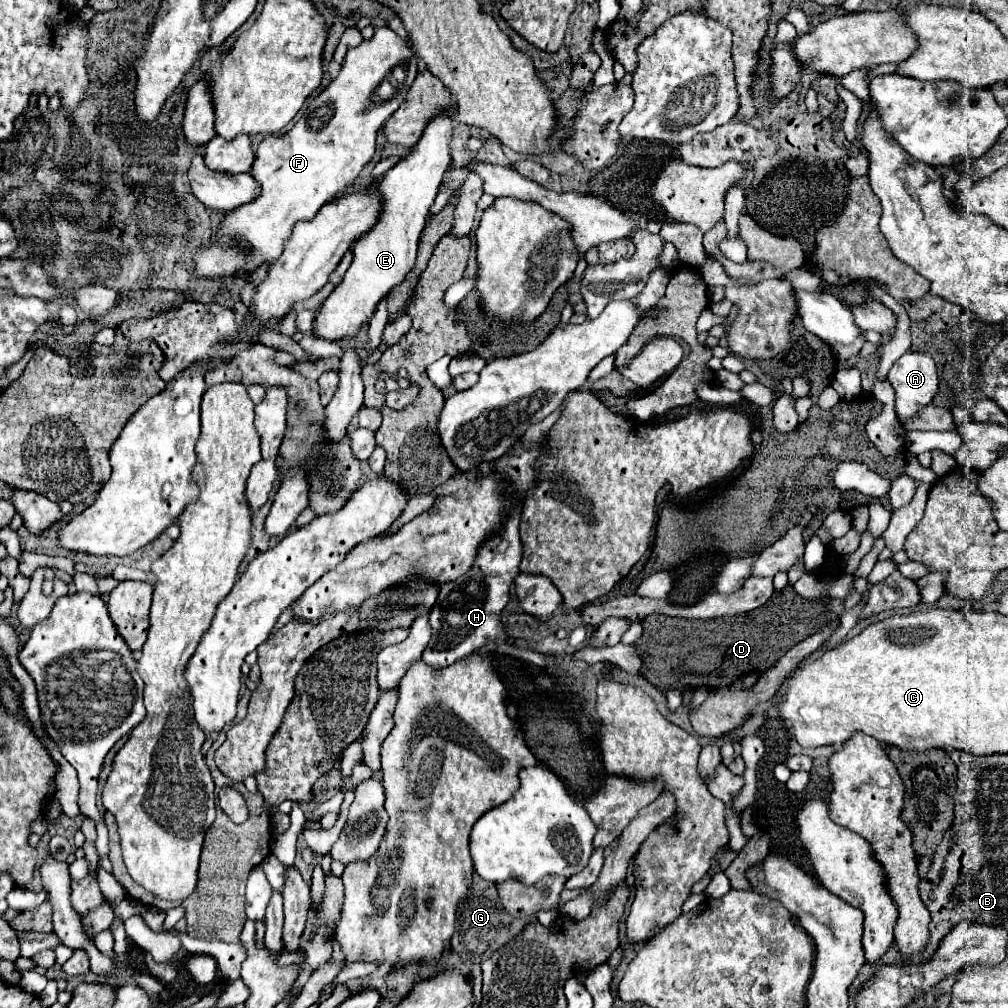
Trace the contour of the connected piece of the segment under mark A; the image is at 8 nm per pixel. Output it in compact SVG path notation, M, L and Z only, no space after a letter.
M906 352L890 368L888 380L896 390L896 416L900 422L930 404L938 390L936 364L926 352Z

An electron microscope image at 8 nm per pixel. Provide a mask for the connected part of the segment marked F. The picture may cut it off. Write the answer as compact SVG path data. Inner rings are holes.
M378 26L370 40L348 50L340 74L304 106L296 126L284 136L264 138L252 166L252 176L262 184L262 194L256 202L228 212L216 240L196 254L196 274L224 276L236 270L250 272L262 262L274 262L282 254L284 242L290 238L296 222L312 220L326 202L344 196L354 186L360 170L372 160L378 130L404 102L418 74L414 60L408 42L388 26ZM396 66L400 66L406 76L400 84L394 82L394 96L372 102L378 86L384 78L392 76ZM238 242L252 248L248 256L236 248Z

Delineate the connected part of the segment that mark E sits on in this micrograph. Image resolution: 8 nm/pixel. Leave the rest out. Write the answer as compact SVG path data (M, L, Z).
M438 112L434 114L418 144L408 156L404 156L396 166L392 166L382 180L378 180L380 194L380 214L378 222L362 234L354 244L354 260L344 274L344 280L334 288L334 292L324 300L320 314L314 322L314 334L322 340L352 338L364 322L370 320L376 304L404 280L404 274L414 266L418 238L424 230L426 216L430 206L436 200L436 194L442 186L444 174L452 164L450 144L452 144L452 114Z

